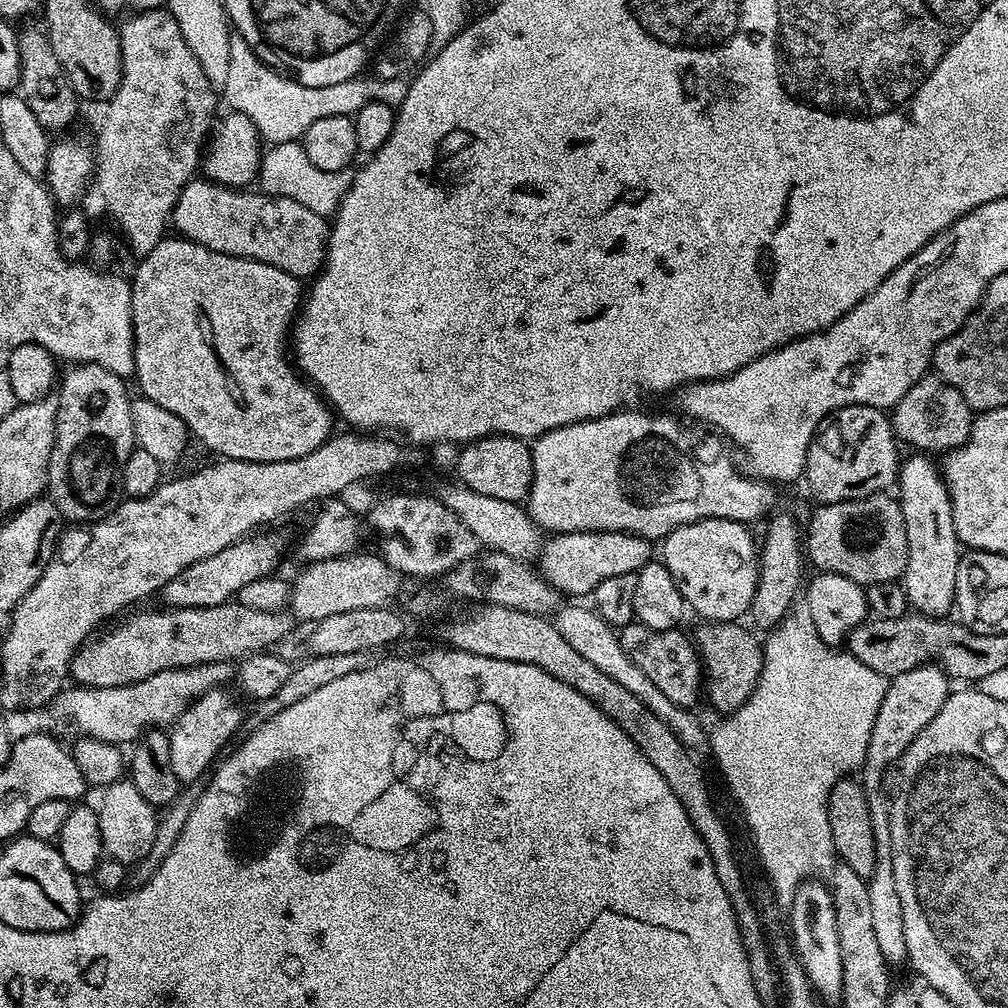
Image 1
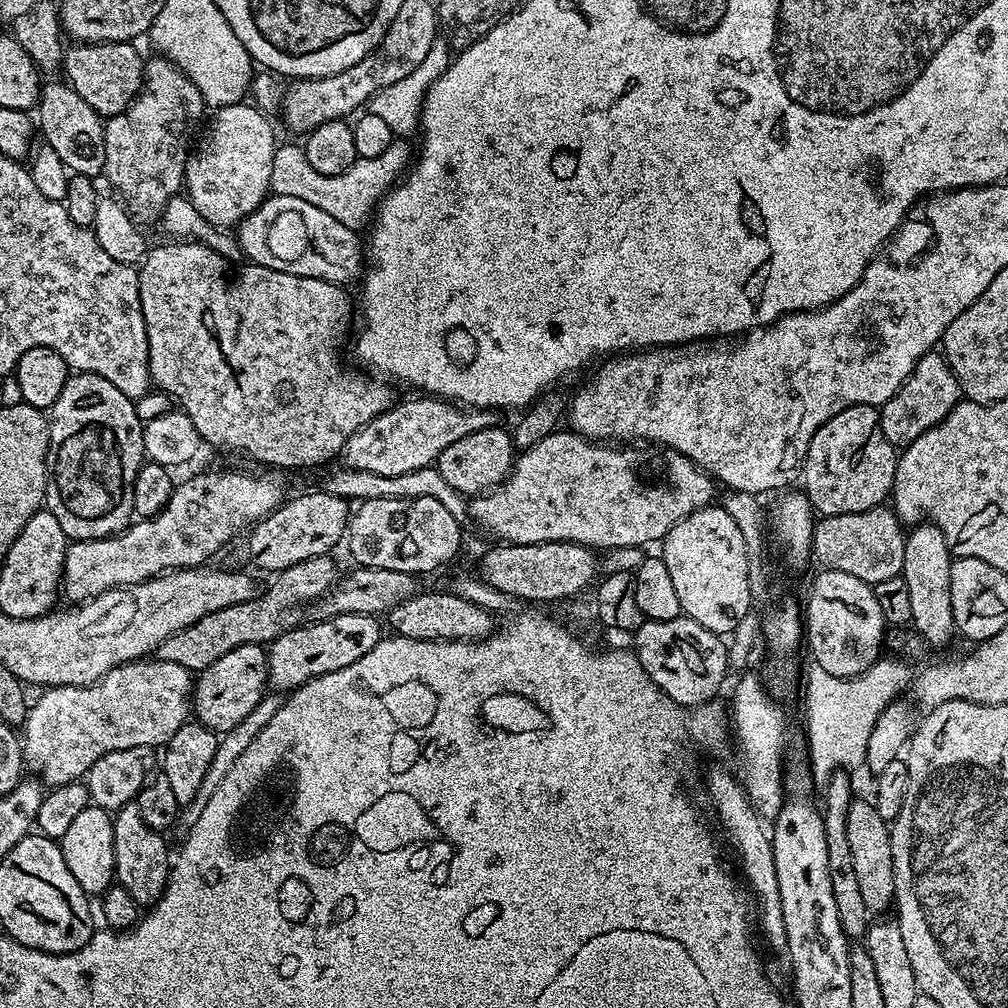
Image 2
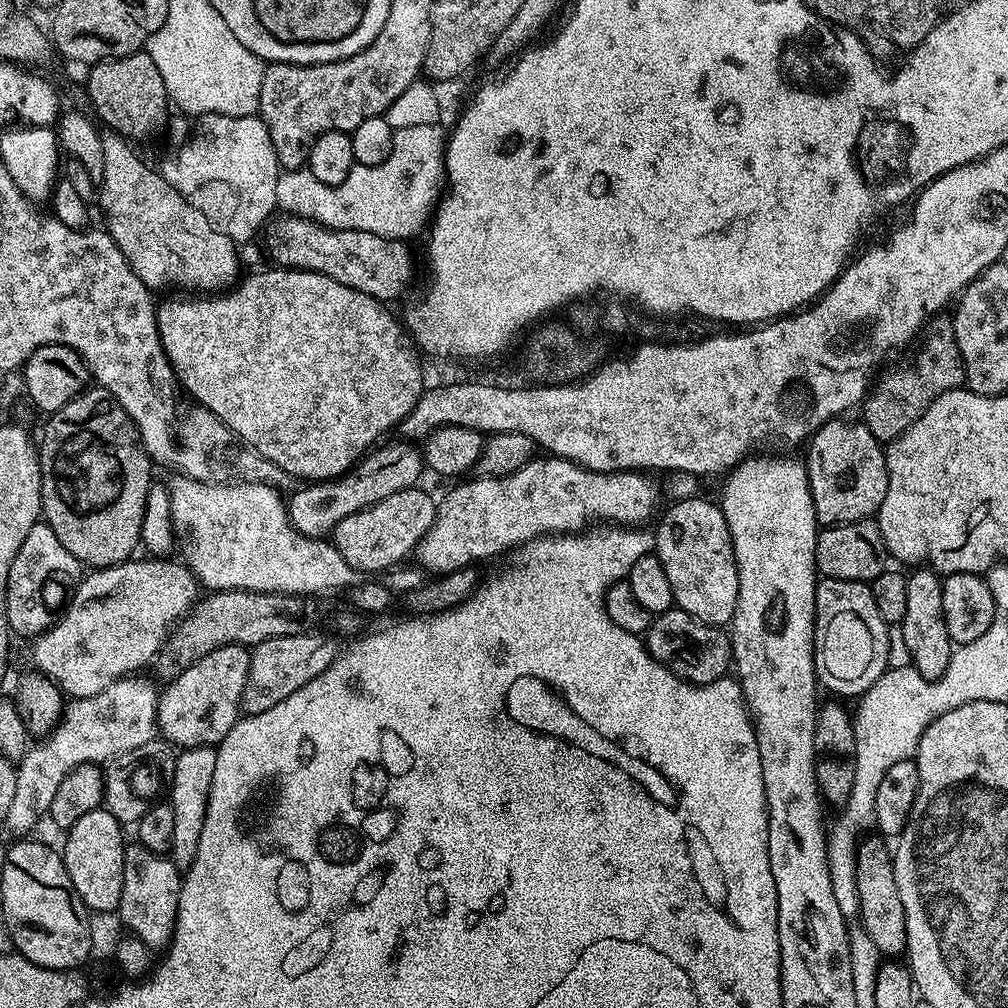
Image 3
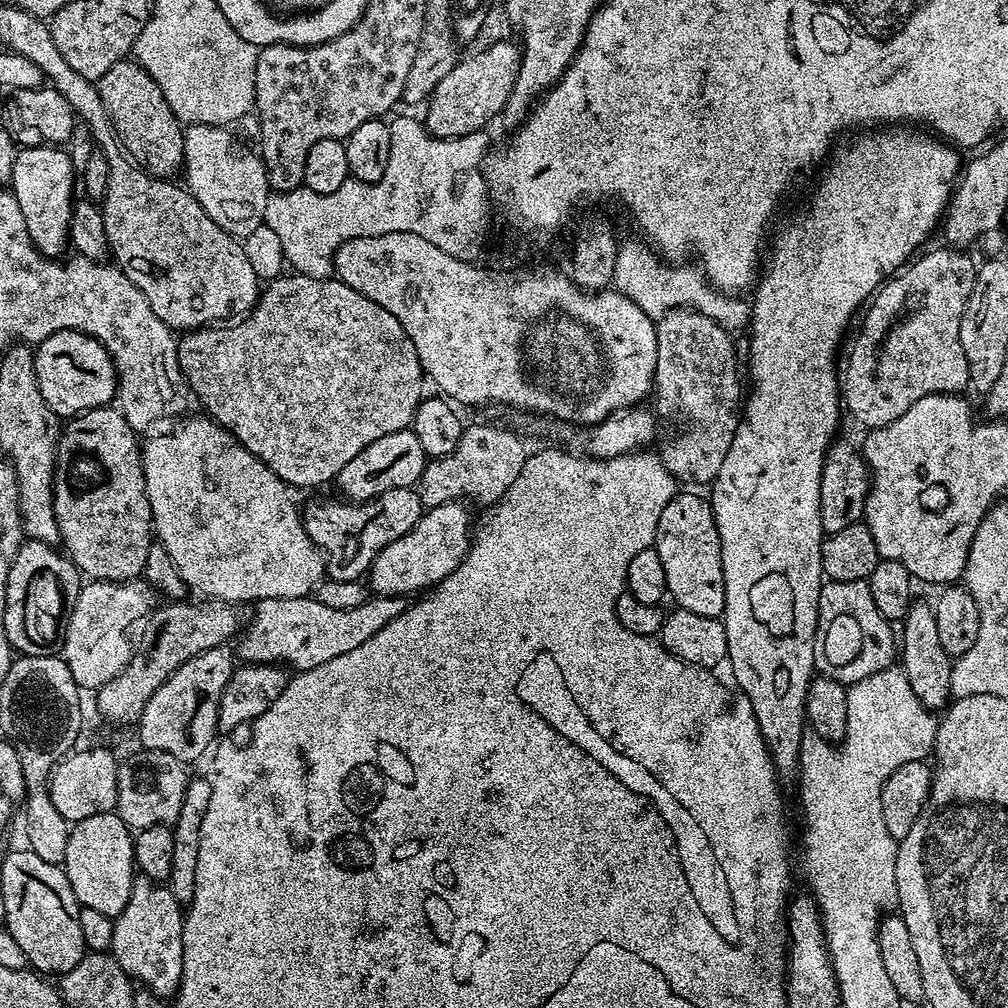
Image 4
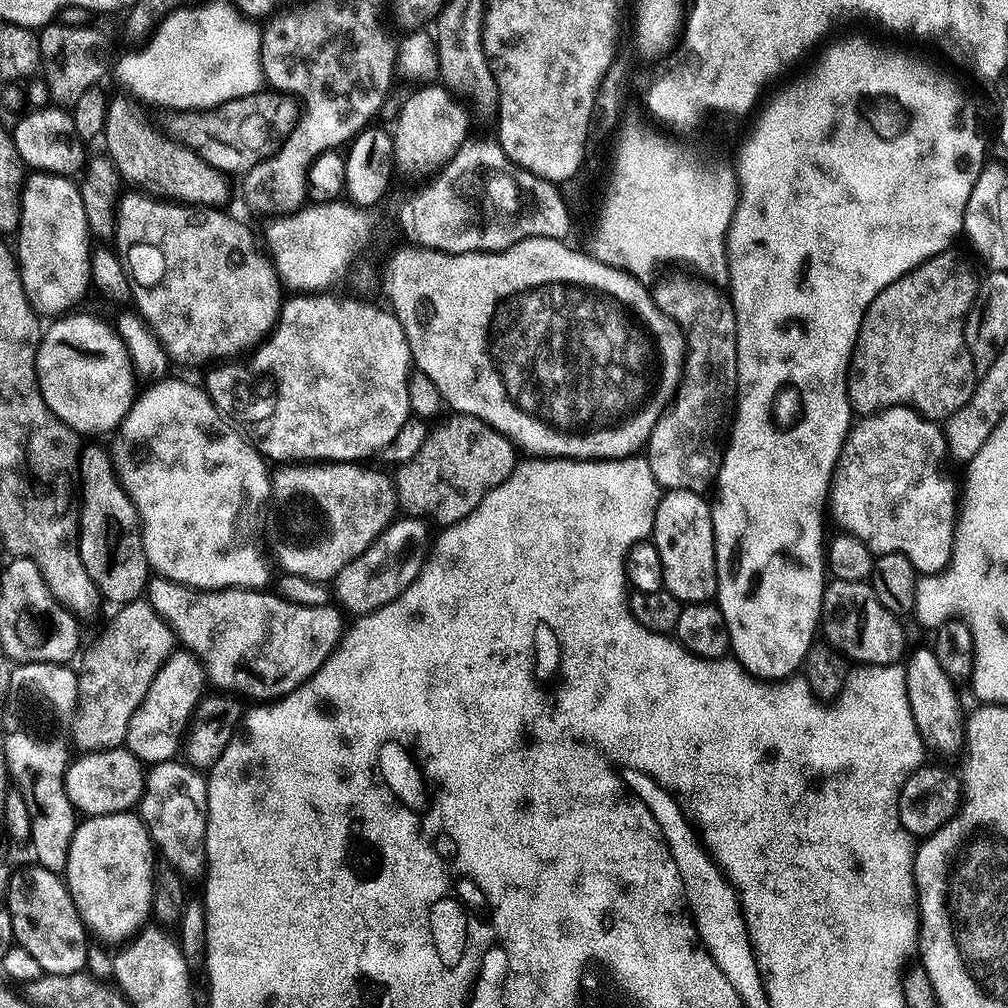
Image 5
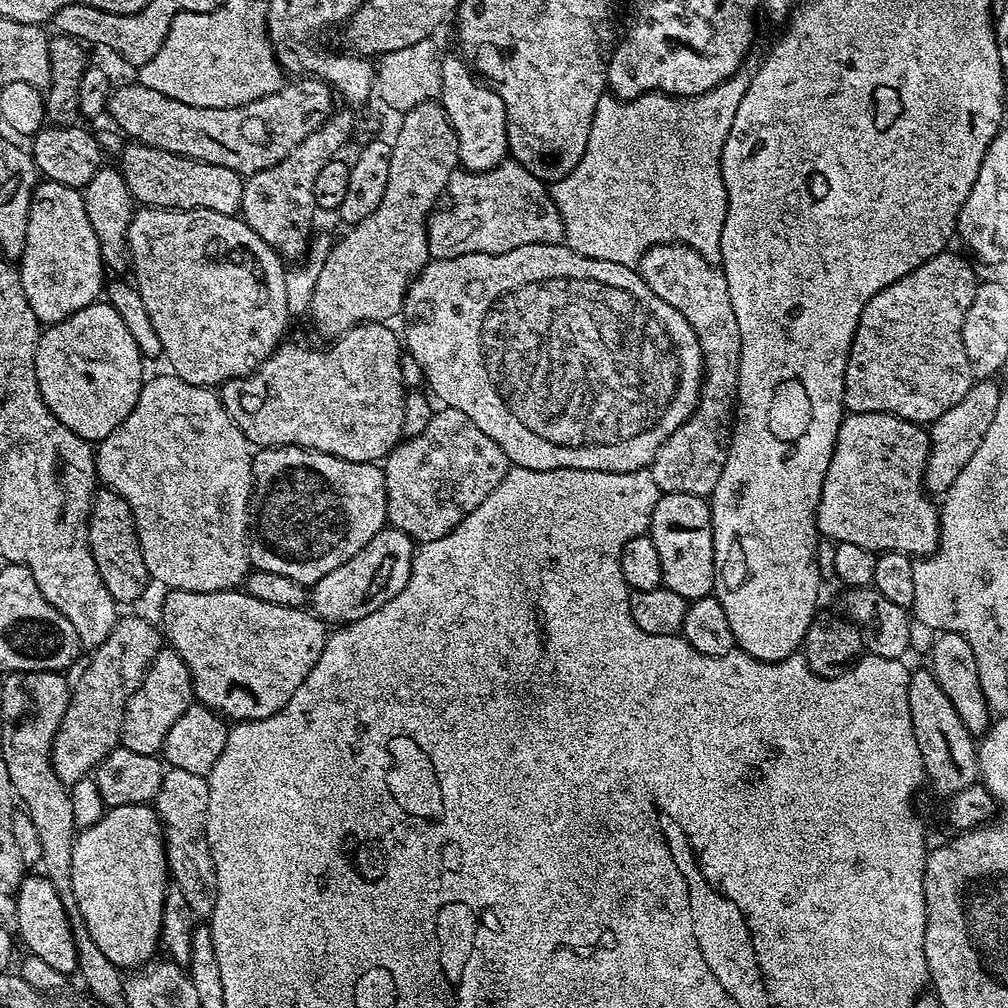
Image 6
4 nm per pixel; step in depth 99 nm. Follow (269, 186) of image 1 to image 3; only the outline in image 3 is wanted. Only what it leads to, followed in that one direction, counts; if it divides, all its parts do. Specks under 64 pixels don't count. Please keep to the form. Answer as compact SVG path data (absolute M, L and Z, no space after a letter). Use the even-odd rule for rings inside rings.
M440 124L406 126L395 129L392 133L392 149L388 157L382 163L374 166L357 163L350 170L350 174L346 174L346 182L342 182L338 186L326 186L326 182L318 182L318 178L314 178L314 174L310 174L304 168L281 171L275 187L276 207L281 213L315 220L324 228L358 230L359 232L378 234L387 240L411 241L410 238L415 232L422 231L421 233L423 233L425 231L446 188L444 170L446 132L443 132L442 129Z

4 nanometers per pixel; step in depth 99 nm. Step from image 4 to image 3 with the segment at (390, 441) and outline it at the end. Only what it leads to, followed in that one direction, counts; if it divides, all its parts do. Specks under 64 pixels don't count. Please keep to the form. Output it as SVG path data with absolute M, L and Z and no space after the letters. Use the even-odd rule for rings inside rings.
M412 442L399 443L381 443L373 447L355 467L334 480L308 482L300 486L300 489L297 487L291 493L293 496L289 495L286 500L289 522L303 536L324 538L335 533L342 518L350 518L350 514L374 506L382 502L382 498L390 498L390 494L417 487L421 483L420 475L426 472L421 449Z

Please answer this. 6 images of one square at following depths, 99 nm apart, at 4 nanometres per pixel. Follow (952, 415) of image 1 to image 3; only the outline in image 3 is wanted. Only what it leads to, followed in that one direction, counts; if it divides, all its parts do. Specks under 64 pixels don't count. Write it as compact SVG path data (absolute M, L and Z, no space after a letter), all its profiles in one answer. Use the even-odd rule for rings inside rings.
M944 318L940 322L940 364L912 364L909 368L902 369L900 376L896 372L889 376L881 375L863 401L862 423L872 431L876 440L896 440L911 424L918 422L922 414L926 414L934 398L964 384L964 363L956 345L951 319Z

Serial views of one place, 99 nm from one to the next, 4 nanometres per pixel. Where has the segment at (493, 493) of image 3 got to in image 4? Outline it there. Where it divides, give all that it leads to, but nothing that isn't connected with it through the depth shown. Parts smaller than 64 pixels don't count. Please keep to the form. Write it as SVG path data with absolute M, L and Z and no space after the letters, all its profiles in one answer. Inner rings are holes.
M453 502L429 508L402 538L394 538L390 546L376 555L366 573L371 591L378 596L409 597L441 584L468 552L470 524L468 528L468 512L463 507L463 503Z

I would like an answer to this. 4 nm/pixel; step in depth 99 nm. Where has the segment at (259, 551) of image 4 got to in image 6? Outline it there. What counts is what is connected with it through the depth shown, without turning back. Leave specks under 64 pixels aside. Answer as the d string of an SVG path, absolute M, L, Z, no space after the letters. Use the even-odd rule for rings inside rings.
M165 374L145 379L140 387L140 397L130 410L126 422L118 426L106 439L95 445L96 475L99 483L107 491L116 492L130 506L132 517L136 523L136 533L140 539L142 558L146 562L149 577L158 582L164 582L170 590L178 592L222 592L235 589L245 583L250 571L248 562L248 546L250 543L250 505L254 500L254 481L252 478L252 462L254 445L242 434L242 430L230 418L219 395L213 389L199 388L190 382L182 382L182 378Z

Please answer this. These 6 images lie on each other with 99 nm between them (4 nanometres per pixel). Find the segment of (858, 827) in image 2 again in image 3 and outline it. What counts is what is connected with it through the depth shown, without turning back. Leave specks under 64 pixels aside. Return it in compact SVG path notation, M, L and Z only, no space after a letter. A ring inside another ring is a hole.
M865 835L856 845L856 889L860 899L858 917L869 942L884 955L882 957L900 958L910 947L906 938L906 910L902 910L902 894L898 894L898 882L894 878L893 853L879 835L873 835Z

